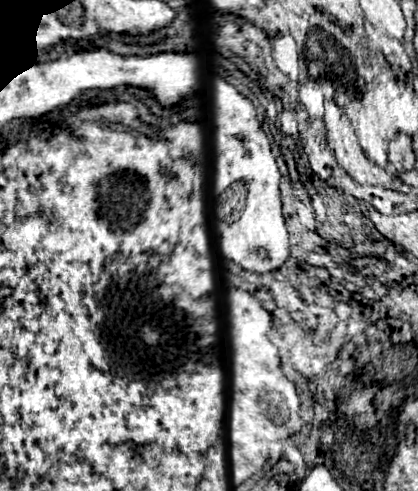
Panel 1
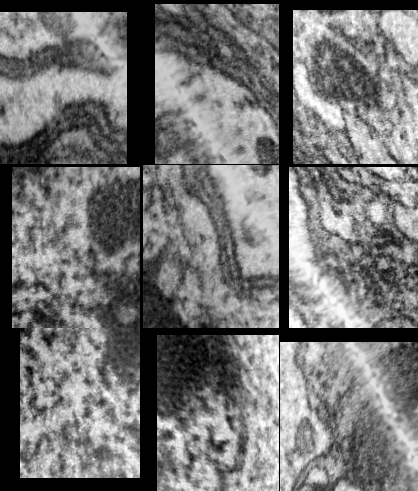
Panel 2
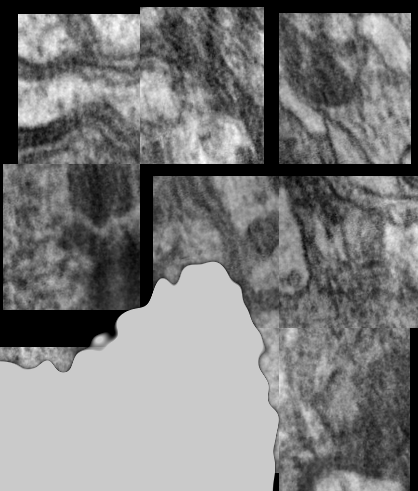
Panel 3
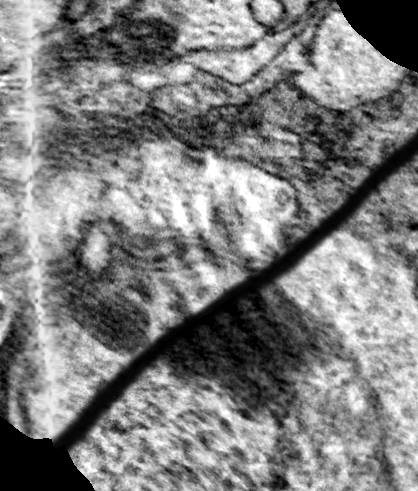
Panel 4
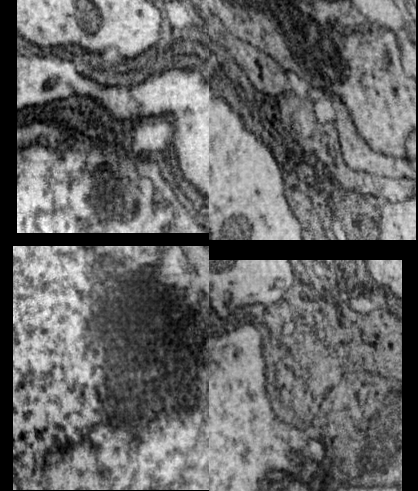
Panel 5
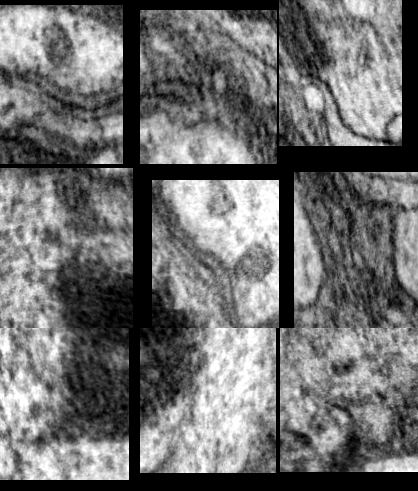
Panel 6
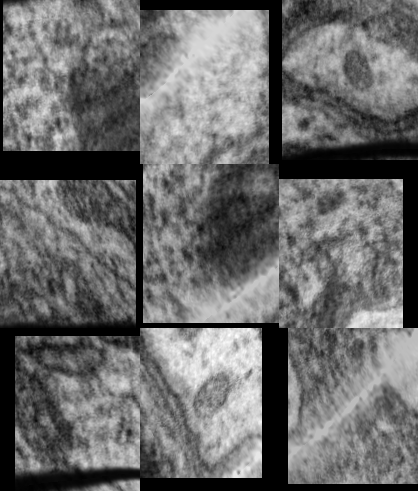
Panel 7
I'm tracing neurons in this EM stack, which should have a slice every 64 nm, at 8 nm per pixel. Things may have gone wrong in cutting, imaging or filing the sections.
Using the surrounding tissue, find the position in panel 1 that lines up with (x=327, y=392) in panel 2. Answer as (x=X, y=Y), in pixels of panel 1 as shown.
(x=307, y=374)

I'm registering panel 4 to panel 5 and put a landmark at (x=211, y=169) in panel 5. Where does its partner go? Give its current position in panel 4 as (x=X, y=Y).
(x=166, y=211)

